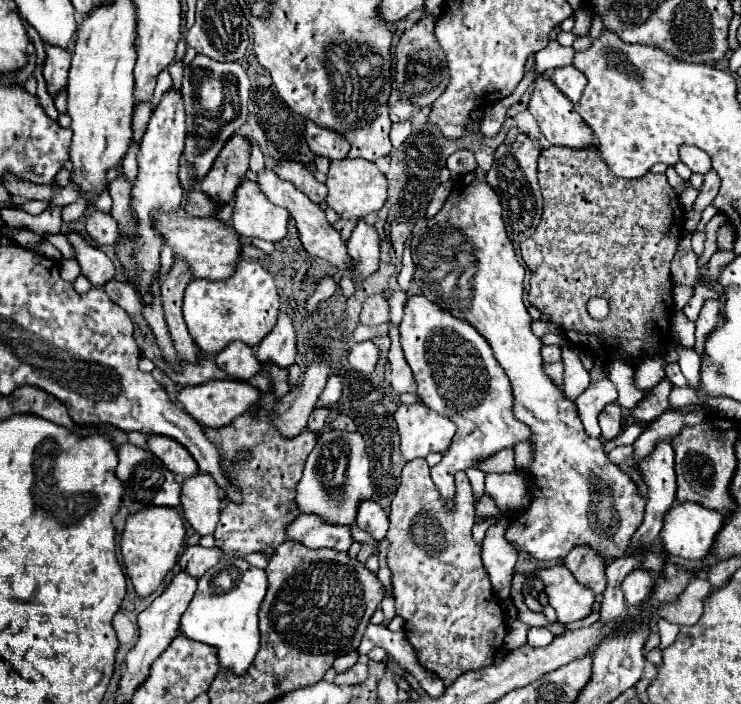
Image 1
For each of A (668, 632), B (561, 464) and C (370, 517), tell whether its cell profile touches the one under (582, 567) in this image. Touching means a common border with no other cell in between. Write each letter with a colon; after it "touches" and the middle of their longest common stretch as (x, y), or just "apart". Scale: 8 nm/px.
A: apart
B: touches (587, 546)
C: apart

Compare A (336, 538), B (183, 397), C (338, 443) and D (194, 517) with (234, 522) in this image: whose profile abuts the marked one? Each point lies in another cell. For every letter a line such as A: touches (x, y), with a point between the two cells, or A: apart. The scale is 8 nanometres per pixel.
A: touches (287, 525)
B: touches (226, 424)
C: touches (302, 474)
D: touches (219, 517)

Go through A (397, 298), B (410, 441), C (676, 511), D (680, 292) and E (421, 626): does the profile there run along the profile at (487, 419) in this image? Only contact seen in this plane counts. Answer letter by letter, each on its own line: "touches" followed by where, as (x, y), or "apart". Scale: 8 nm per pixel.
A: touches (403, 312)
B: touches (443, 416)
C: apart
D: apart
E: touches (436, 486)

